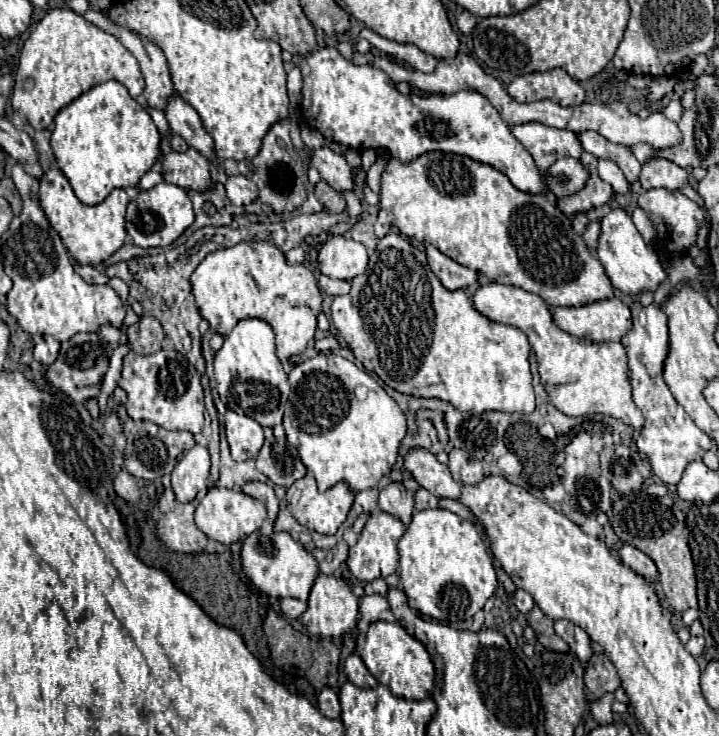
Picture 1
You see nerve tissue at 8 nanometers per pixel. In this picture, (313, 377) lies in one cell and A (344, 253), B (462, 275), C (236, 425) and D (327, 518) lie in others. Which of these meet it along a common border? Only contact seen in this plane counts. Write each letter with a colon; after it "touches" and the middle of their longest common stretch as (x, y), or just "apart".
A: apart
B: apart
C: apart
D: touches (330, 486)

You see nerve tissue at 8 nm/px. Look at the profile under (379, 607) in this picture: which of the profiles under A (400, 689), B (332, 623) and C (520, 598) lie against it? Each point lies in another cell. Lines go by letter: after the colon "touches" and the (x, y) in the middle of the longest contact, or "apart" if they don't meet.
A: touches (382, 621)
B: touches (359, 610)
C: apart

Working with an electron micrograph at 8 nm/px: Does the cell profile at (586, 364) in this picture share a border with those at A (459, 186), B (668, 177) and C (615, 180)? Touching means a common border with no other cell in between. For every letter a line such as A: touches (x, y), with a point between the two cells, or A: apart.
A: touches (523, 290)
B: apart
C: apart

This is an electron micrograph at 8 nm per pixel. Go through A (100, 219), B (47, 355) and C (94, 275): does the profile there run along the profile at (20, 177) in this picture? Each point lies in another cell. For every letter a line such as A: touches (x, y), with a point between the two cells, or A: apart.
A: touches (49, 221)
B: touches (50, 337)
C: touches (81, 276)

